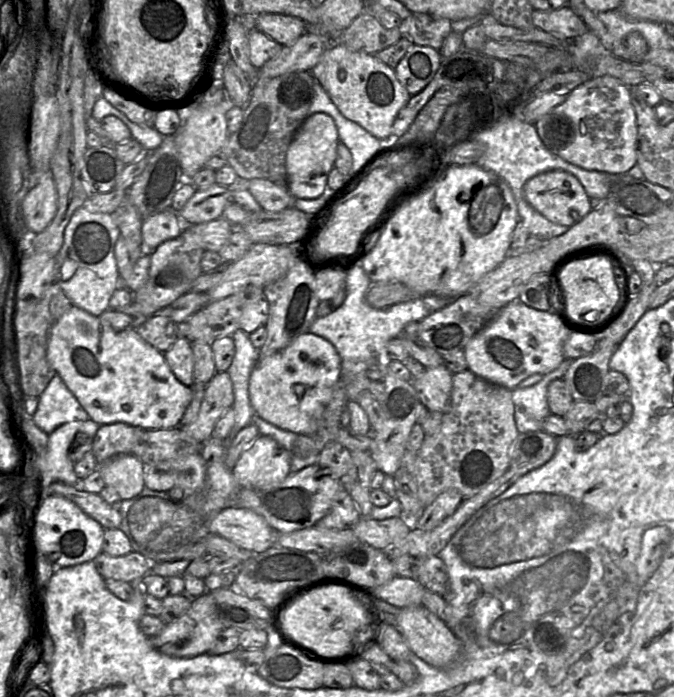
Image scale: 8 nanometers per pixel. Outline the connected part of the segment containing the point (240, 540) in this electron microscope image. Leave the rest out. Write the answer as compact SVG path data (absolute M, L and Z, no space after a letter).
M228 507L217 513L209 526L210 534L219 535L242 549L257 554L275 545L277 533L253 510Z

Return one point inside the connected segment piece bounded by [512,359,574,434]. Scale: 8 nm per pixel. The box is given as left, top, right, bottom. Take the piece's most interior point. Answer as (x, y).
(531, 408)

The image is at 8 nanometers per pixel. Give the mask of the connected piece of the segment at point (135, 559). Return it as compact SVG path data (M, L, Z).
M135 551L116 557L101 552L93 562L104 579L121 580L127 583L139 582L151 571L150 561Z

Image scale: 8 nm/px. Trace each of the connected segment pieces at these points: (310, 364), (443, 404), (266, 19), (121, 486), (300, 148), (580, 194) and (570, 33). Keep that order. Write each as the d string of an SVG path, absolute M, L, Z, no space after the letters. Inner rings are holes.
M310 332L301 334L284 349L260 357L249 378L249 397L255 415L283 430L300 435L313 435L340 380L341 360L331 342Z
M445 365L426 369L424 374L412 379L420 402L428 411L447 413L451 407L452 373Z
M263 13L256 17L256 29L280 45L289 46L307 31L307 26L294 16Z
M118 454L104 463L99 463L107 487L113 488L122 500L131 499L143 490L144 464L133 454Z
M326 113L308 115L296 130L285 158L287 188L295 199L315 199L327 190L327 178L334 166L338 141L334 120Z
M563 170L547 171L530 178L523 186L523 198L550 222L567 227L581 221L592 210L590 198L581 183Z
M569 6L553 11L534 10L532 22L535 27L564 40L574 40L588 31L583 20Z

